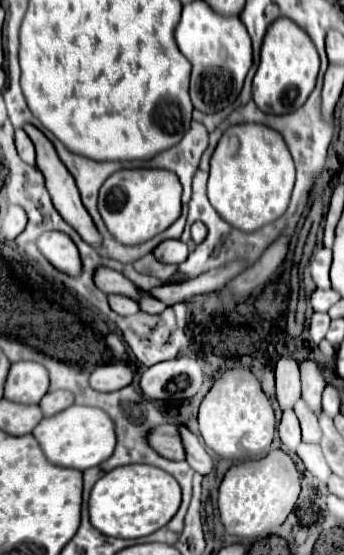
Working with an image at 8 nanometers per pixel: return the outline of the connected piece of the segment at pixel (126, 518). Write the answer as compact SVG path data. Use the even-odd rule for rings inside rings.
M122 465L96 481L90 493L90 523L104 535L120 539L138 539L164 527L180 507L178 481L152 465Z

